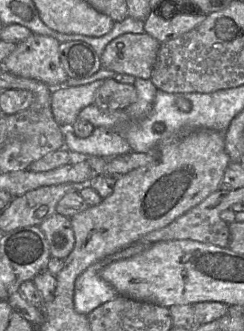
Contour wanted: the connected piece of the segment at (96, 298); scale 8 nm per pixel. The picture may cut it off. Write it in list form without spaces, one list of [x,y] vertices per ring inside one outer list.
[[[144,242],[128,246],[84,270],[75,280],[73,296],[75,310],[80,314],[88,315],[95,308],[119,296],[116,290],[102,279],[101,270],[111,262],[127,259],[143,252],[151,244],[153,243]]]

